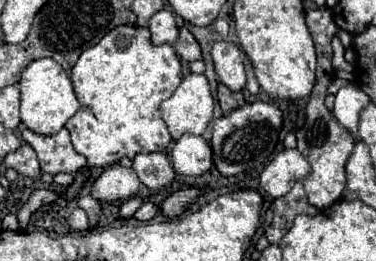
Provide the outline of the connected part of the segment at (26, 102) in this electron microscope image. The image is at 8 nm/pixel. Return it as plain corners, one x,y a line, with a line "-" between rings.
46,57
32,61
24,69
18,85
20,85
20,119
34,133
40,135
58,133
66,125
66,121
80,109
80,103
72,91
70,77
54,59

